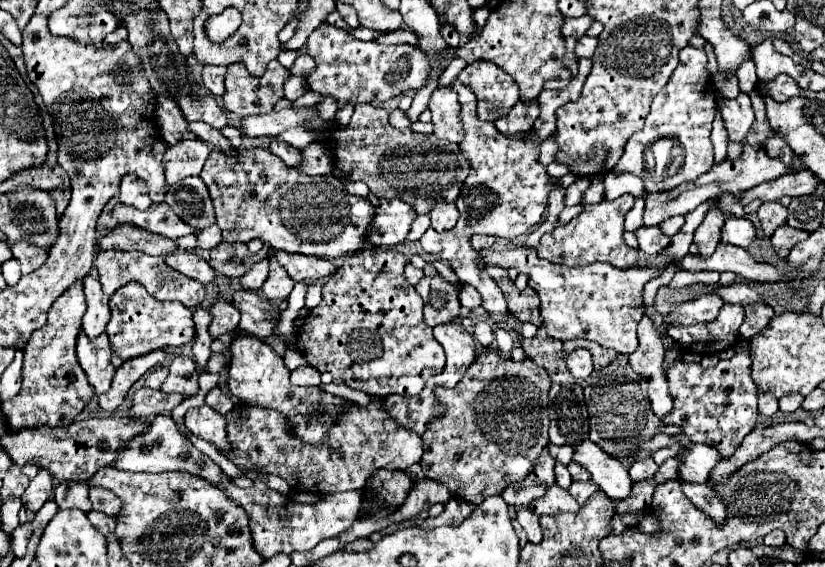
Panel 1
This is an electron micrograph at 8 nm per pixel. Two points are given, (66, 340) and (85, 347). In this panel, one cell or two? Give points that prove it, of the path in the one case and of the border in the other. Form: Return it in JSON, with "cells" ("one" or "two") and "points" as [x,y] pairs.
{"cells":"two","points":[[81,330],[76,341],[78,363],[86,372],[88,381],[93,385],[96,397]]}

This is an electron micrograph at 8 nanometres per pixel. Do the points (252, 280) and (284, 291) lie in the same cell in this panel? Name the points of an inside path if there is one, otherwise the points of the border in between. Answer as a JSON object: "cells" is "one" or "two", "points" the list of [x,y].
{"cells":"two","points":[[258,291],[259,288],[262,288],[264,281],[268,278],[270,258]]}

